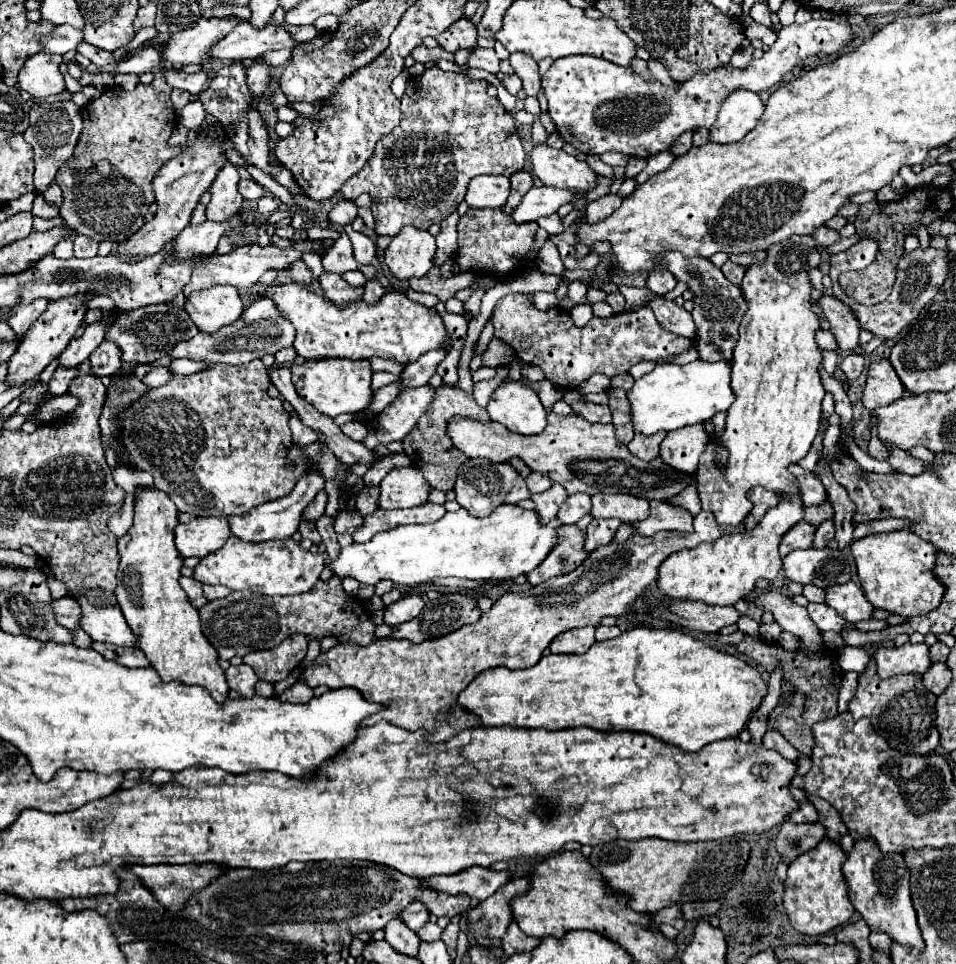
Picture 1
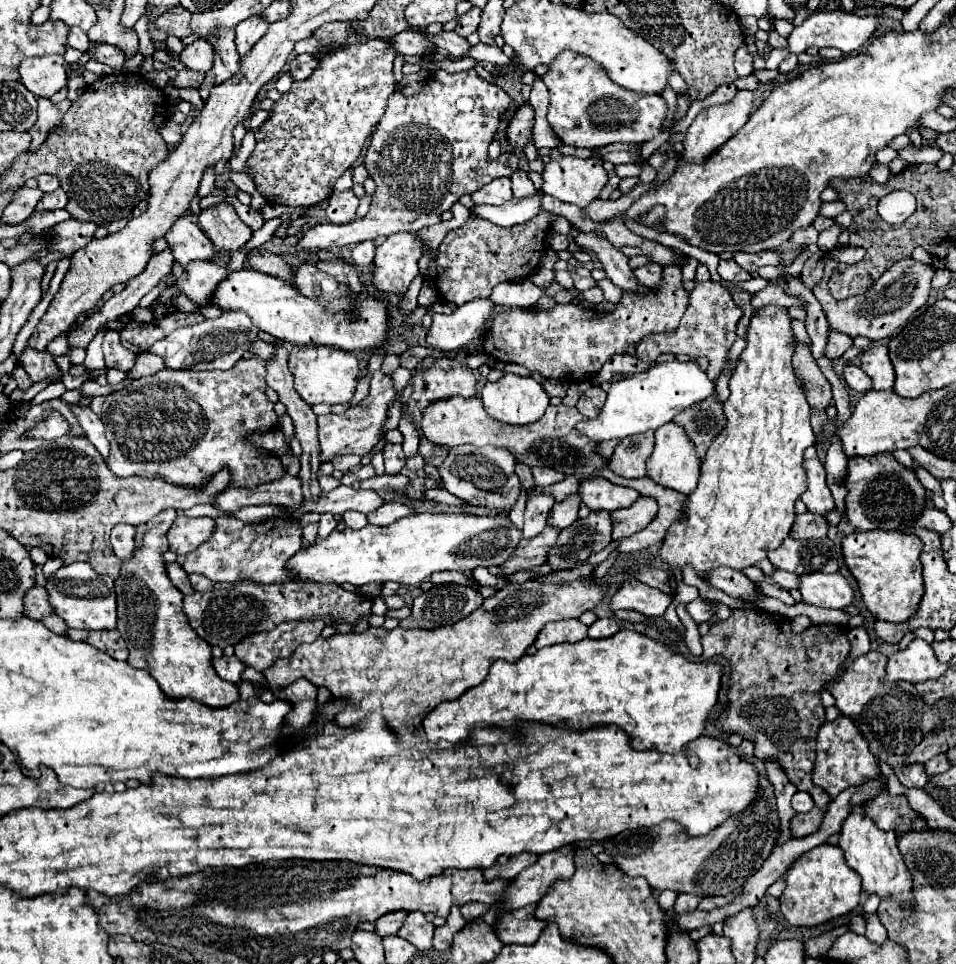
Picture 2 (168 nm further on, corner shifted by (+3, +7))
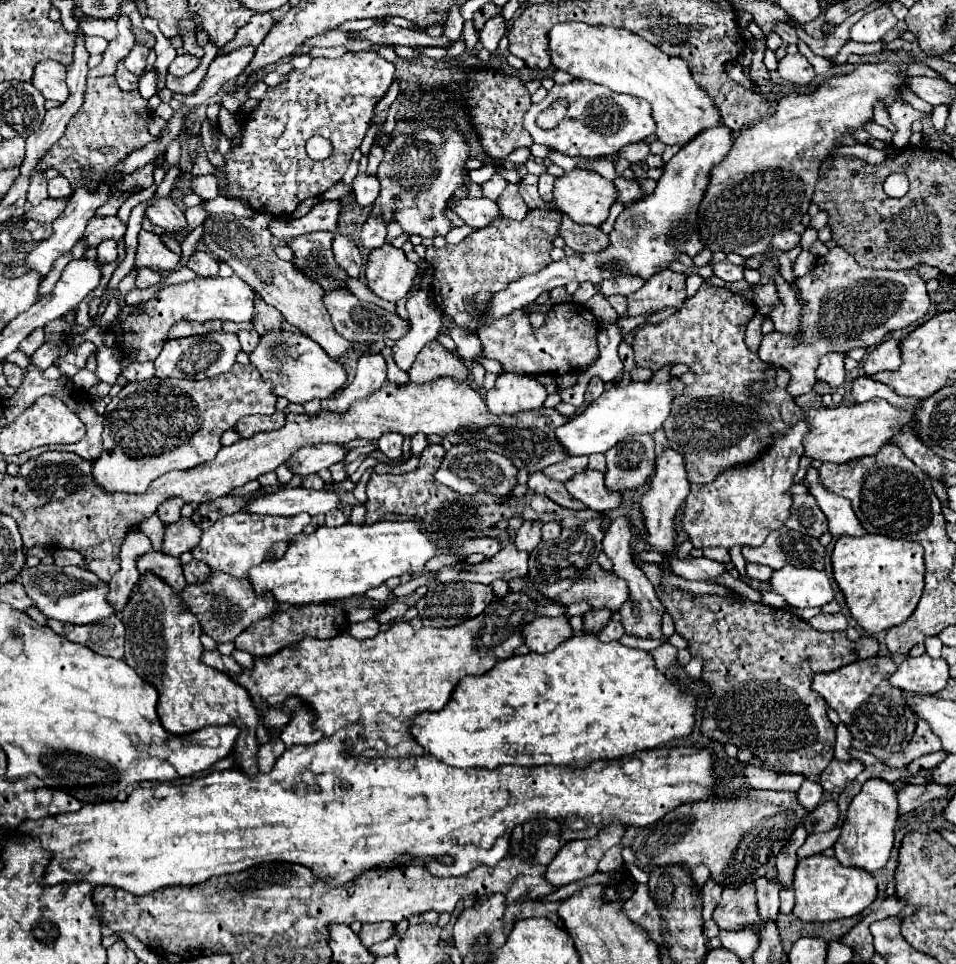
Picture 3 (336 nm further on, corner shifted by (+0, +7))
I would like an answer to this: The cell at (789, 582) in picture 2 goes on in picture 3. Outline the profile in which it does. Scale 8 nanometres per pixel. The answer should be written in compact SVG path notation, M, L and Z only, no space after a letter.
M749 562L745 566L745 572L747 572L749 578L757 578L761 582L767 582L771 578L771 574L773 574L773 570L769 570L767 566L763 566L763 564L749 564Z

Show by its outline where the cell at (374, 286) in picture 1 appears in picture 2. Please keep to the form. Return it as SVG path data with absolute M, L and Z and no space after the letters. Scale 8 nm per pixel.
M360 242L354 250L352 250L352 264L356 268L362 268L362 270L368 270L372 266L372 260L374 260L374 242Z

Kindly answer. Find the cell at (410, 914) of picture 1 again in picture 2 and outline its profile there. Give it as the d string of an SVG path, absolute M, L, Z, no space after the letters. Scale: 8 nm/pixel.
M396 910L396 912L384 914L384 918L378 918L378 920L374 922L374 924L376 924L376 934L380 934L380 936L396 934L396 932L402 928L406 916L408 916L406 910Z

